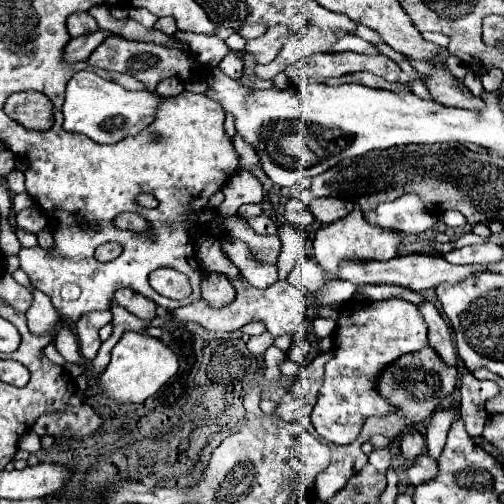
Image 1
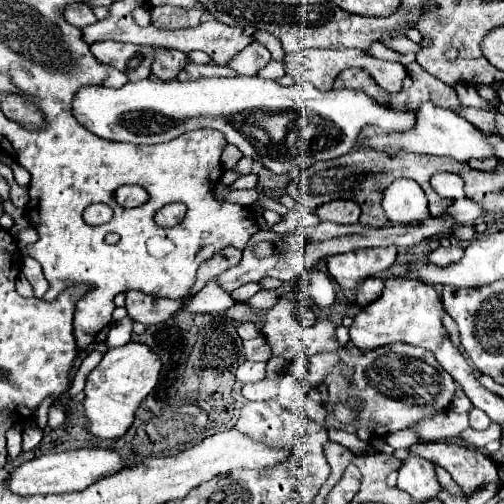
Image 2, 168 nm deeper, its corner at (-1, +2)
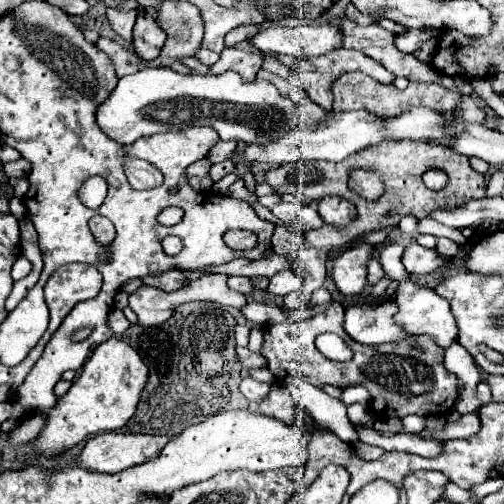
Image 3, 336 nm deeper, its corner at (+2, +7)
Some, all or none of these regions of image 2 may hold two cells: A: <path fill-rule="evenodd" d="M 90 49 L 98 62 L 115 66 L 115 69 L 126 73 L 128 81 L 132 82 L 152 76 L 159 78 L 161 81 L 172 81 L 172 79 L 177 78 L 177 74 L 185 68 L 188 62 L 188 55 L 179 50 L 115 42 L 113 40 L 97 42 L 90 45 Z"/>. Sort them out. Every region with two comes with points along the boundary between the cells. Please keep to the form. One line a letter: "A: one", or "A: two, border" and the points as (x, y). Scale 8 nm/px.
A: two, border (155, 47), (150, 69), (153, 75)

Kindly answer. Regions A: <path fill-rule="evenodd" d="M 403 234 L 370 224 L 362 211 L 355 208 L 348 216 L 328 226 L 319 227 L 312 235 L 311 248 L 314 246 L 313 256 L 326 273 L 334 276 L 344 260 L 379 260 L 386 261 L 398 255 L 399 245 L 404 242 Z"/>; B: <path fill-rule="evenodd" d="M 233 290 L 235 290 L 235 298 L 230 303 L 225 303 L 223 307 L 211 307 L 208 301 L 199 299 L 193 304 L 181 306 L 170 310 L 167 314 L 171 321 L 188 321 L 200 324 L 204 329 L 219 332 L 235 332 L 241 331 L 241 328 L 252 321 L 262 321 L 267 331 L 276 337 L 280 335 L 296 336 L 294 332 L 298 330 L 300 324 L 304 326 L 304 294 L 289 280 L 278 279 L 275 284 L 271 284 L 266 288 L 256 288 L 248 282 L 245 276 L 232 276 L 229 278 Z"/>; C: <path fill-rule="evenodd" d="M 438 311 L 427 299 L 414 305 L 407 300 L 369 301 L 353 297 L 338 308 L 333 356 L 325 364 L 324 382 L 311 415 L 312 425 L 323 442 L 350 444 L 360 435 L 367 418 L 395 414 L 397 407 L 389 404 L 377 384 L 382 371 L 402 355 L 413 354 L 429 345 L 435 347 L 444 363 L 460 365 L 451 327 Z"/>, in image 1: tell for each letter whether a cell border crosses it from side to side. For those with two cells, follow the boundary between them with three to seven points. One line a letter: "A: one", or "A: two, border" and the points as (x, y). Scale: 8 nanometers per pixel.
A: one
B: one
C: two, border (417, 305), (419, 314), (426, 325), (426, 335), (429, 344)

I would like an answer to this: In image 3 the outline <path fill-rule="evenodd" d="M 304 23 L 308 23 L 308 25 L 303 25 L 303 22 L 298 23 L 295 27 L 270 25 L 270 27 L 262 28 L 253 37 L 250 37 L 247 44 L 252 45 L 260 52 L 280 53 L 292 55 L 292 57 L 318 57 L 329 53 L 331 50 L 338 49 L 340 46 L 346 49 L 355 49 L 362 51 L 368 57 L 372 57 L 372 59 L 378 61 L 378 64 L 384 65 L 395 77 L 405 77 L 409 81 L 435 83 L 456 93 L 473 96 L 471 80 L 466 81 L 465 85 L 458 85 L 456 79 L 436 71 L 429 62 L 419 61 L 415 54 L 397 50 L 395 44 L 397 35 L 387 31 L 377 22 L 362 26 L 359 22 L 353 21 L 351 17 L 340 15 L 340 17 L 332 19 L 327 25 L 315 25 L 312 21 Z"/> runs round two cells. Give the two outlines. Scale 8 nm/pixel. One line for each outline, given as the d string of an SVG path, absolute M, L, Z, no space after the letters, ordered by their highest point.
M340 15L336 19L332 19L329 22L330 26L335 26L341 34L341 47L346 49L355 49L356 51L362 51L364 55L372 57L378 61L378 64L384 65L388 71L391 71L395 77L405 77L409 81L425 81L427 83L435 83L448 90L455 91L463 95L473 96L473 87L471 80L466 81L465 85L458 85L456 79L453 77L444 75L431 67L429 62L419 61L415 54L404 53L397 50L395 40L397 35L391 31L387 31L385 27L380 26L379 23L370 23L366 26L362 26L357 21L353 21L351 17L347 15Z
M312 21L304 23L308 25L303 25L303 22L295 27L270 25L250 37L247 44L260 52L292 57L318 57L340 48L341 34L335 26L315 25Z

